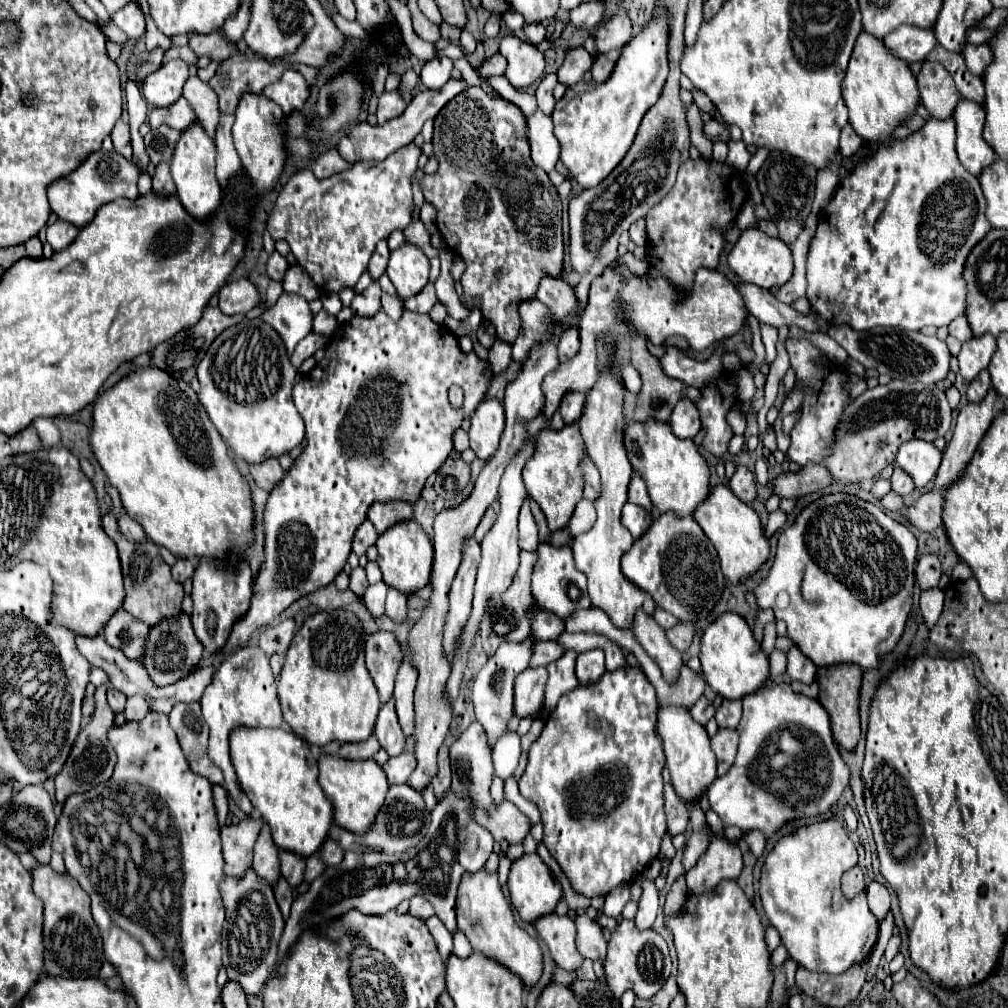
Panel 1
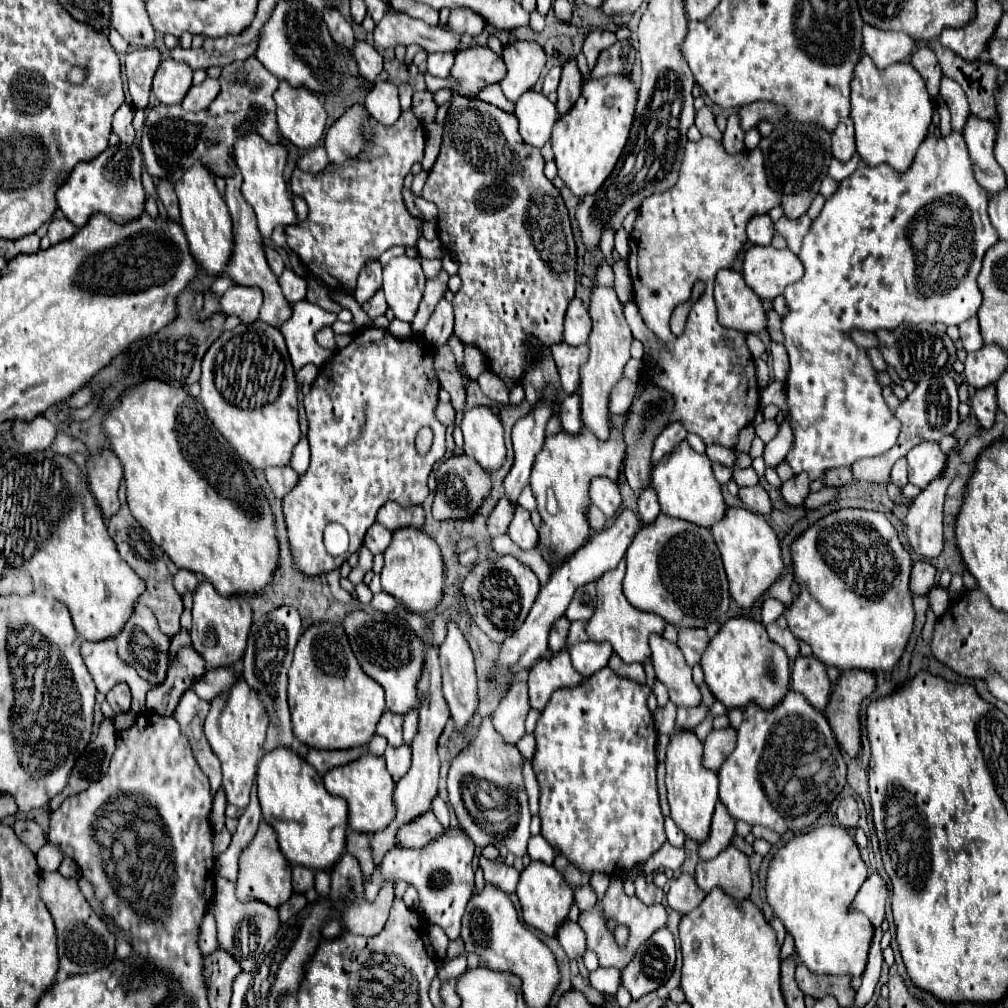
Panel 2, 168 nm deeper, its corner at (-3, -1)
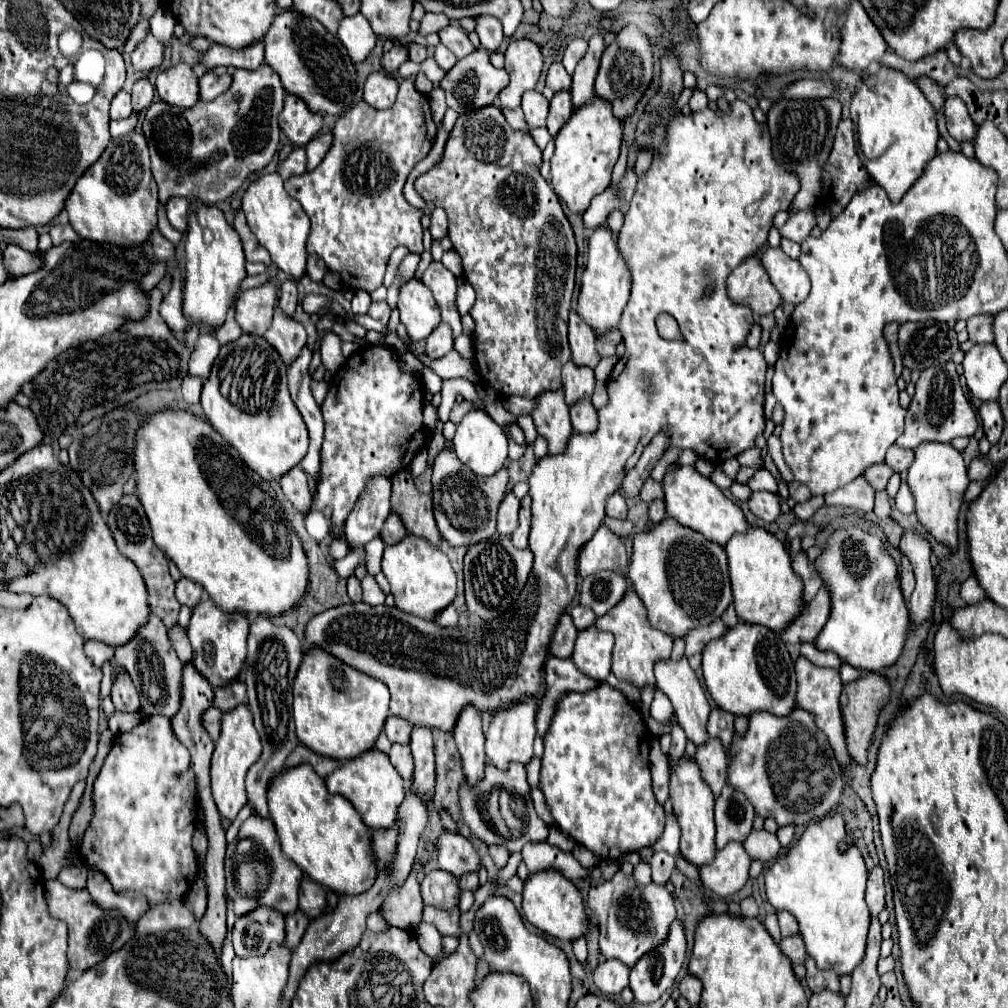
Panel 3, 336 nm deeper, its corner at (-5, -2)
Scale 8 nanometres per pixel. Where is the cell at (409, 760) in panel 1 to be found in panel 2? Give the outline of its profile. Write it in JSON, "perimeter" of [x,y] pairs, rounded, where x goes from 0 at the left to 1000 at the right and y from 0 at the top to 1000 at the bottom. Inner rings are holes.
{"perimeter":[[[404,738],[396,742],[384,742],[382,744],[382,754],[384,754],[384,764],[390,770],[390,776],[396,776],[400,768],[404,768],[408,760],[408,742]]]}

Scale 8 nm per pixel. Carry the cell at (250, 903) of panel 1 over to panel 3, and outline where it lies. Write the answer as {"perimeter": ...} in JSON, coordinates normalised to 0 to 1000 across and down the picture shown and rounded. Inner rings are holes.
{"perimeter":[[[257,900],[233,914],[231,938],[237,949],[253,949],[267,943],[269,936],[283,934],[283,914],[265,900]]]}

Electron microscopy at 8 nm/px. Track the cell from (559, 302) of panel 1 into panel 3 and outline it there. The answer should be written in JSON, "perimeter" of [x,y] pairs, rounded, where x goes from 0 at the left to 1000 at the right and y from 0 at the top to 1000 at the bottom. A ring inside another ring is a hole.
{"perimeter":[[[570,309],[564,311],[564,342],[568,348],[568,360],[586,366],[594,360],[596,354],[590,348],[590,330]]]}

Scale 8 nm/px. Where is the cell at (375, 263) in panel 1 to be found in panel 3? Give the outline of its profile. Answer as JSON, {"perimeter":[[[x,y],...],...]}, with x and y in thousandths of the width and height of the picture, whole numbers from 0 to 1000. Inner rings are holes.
{"perimeter":[[[354,287],[350,293],[350,299],[348,299],[348,311],[350,313],[362,313],[366,309],[366,303],[368,303],[366,291],[360,287]]]}

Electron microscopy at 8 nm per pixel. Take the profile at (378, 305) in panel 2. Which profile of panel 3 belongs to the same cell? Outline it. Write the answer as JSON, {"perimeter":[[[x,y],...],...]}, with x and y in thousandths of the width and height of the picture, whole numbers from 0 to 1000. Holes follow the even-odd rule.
{"perimeter":[[[374,299],[374,301],[370,301],[368,307],[366,307],[366,313],[372,314],[372,316],[376,316],[376,318],[382,320],[382,322],[386,320],[386,311],[388,311],[388,307],[386,307],[384,299]]]}

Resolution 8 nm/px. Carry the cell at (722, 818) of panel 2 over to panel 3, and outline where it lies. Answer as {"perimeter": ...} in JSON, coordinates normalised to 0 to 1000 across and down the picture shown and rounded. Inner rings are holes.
{"perimeter":[[[723,777],[717,779],[715,789],[709,793],[709,818],[711,818],[711,842],[723,834],[737,836],[747,822],[749,803],[745,795]]]}

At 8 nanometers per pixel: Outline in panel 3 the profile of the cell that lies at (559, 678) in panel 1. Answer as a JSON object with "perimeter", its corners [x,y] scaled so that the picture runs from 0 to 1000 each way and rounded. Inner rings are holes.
{"perimeter":[[[545,652],[541,658],[541,676],[543,686],[533,701],[533,729],[539,731],[547,719],[547,713],[551,709],[551,701],[555,693],[564,686],[584,686],[594,680],[592,674],[586,674],[578,670],[568,654],[555,654]]]}

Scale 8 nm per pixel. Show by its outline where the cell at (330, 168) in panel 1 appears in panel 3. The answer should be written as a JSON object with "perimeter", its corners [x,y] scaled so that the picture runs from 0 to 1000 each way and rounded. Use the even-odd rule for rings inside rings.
{"perimeter":[[[291,148],[283,160],[277,160],[275,172],[279,178],[287,178],[291,174],[301,174],[303,172],[303,148]]]}

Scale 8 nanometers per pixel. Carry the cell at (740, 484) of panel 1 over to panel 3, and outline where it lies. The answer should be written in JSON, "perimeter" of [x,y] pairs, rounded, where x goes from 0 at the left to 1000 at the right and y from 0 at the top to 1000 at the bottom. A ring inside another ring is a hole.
{"perimeter":[[[751,487],[743,495],[743,505],[757,517],[769,517],[773,513],[773,495],[763,487]]]}

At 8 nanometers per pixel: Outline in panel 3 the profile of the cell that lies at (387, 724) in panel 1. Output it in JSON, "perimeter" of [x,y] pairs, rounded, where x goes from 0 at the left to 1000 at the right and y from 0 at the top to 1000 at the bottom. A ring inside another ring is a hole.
{"perimeter":[[[384,711],[384,715],[382,715],[382,723],[380,723],[380,725],[382,725],[382,729],[386,731],[388,737],[406,739],[410,719],[404,717],[404,715],[398,713],[398,711]]]}

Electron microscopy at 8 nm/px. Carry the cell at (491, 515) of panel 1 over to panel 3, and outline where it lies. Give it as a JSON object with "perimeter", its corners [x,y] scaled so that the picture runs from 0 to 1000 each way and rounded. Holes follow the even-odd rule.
{"perimeter":[[[503,489],[495,503],[493,529],[507,531],[513,525],[513,511],[515,511],[515,495],[509,489]]]}

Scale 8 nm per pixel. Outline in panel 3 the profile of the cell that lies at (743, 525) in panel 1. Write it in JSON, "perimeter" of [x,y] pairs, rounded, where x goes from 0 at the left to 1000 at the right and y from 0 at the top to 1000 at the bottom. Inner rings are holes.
{"perimeter":[[[743,523],[739,531],[731,529],[723,535],[721,543],[723,568],[727,580],[727,598],[731,610],[739,618],[753,618],[761,624],[775,628],[783,622],[799,604],[797,598],[797,576],[787,566],[779,539],[769,531],[753,523]]]}

